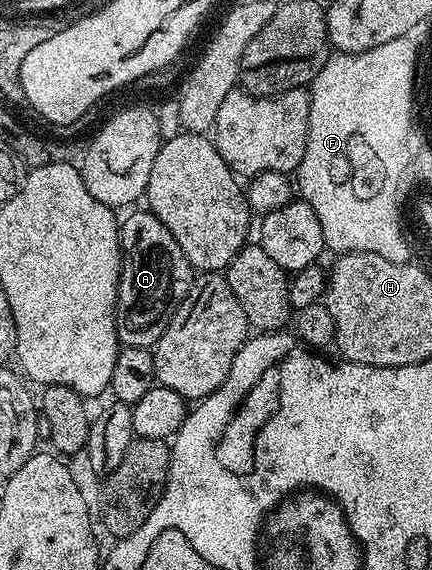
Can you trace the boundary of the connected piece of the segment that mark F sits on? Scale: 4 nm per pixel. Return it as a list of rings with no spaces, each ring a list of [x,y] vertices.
[[[409,42],[389,43],[381,49],[329,54],[326,65],[310,84],[310,121],[306,153],[294,172],[294,183],[303,202],[318,213],[322,237],[329,252],[378,253],[386,261],[409,262],[408,239],[397,216],[398,195],[404,173],[398,169],[398,93],[408,93],[414,50]]]

